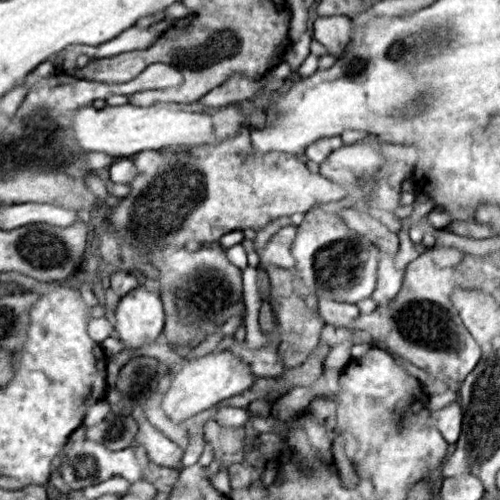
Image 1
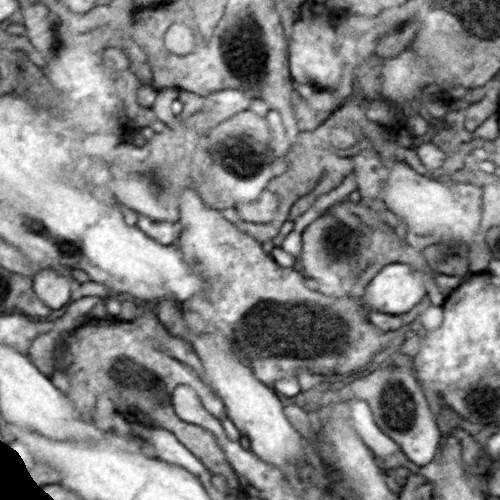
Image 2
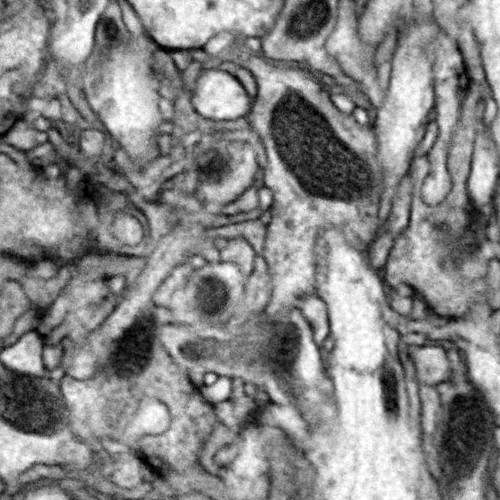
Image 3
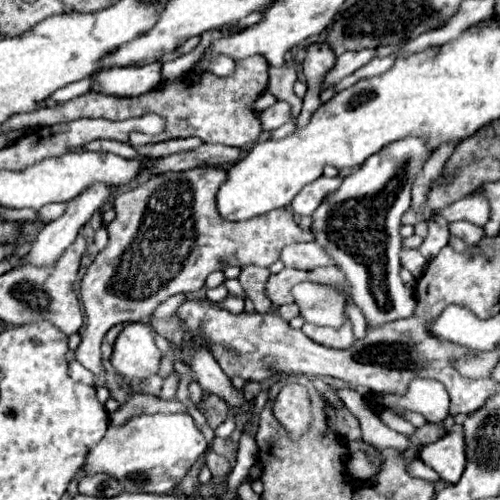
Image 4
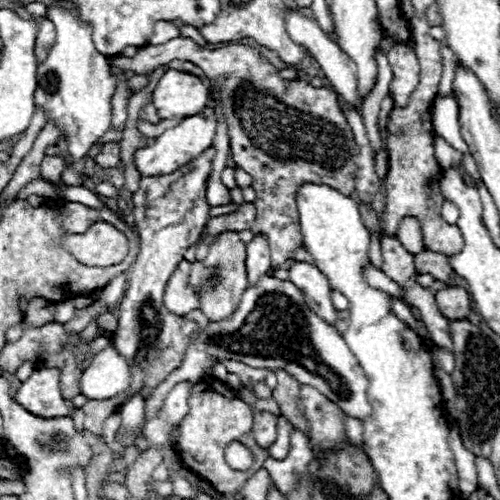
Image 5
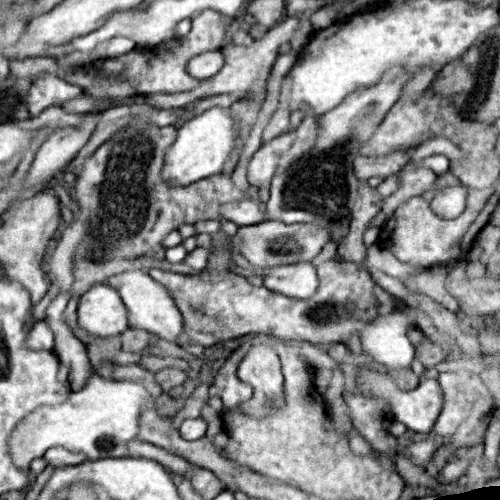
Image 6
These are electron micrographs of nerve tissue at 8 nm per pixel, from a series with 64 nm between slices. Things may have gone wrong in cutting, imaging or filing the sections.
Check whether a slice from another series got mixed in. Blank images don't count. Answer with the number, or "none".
none

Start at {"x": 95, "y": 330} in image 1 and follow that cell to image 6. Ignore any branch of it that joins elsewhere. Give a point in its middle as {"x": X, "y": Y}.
{"x": 41, "y": 338}

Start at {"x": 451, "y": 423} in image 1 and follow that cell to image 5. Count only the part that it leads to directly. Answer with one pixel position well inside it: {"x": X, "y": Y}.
{"x": 39, "y": 393}

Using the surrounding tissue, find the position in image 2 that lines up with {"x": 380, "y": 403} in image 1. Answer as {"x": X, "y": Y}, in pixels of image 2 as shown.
{"x": 334, "y": 41}

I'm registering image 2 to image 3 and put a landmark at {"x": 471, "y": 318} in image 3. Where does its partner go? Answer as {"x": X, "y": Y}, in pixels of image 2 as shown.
{"x": 62, "y": 349}

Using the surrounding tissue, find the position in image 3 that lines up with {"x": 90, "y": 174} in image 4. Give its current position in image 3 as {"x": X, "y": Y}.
{"x": 406, "y": 112}

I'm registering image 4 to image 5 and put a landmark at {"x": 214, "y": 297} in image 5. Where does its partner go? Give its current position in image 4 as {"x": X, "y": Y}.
{"x": 334, "y": 293}

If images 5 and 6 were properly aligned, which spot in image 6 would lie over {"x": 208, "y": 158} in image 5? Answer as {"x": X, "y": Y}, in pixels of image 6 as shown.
{"x": 160, "y": 275}

